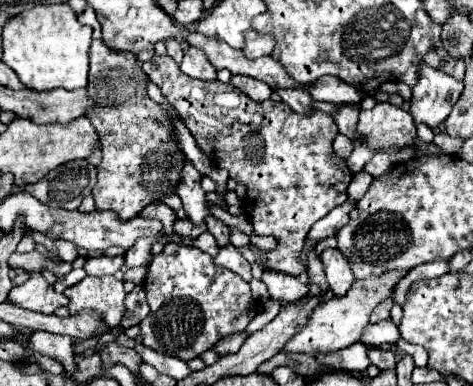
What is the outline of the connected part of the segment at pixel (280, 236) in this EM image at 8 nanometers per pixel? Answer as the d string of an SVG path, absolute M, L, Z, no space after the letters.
M155 54L141 68L149 76L149 80L161 88L169 104L179 112L183 124L191 130L201 152L215 166L227 168L231 180L247 188L247 208L249 208L247 216L255 232L261 236L277 238L275 250L269 250L269 252L259 250L261 260L257 260L257 264L261 268L281 270L291 276L299 276L301 272L305 272L301 252L303 252L305 238L311 226L319 218L323 218L327 212L331 212L335 206L347 200L347 186L353 178L345 160L337 158L333 152L331 144L333 144L333 138L339 134L333 118L327 112L293 114L293 110L289 110L289 106L285 106L283 102L273 104L271 100L267 100L263 104L257 104L247 94L241 94L237 88L229 84L221 84L219 80L201 82L201 80L189 78L179 70L179 66L175 66L175 62L167 54L163 56Z

